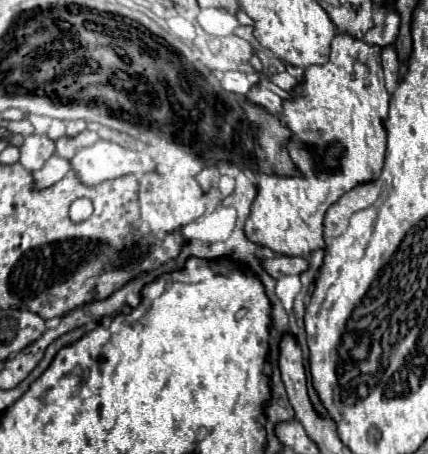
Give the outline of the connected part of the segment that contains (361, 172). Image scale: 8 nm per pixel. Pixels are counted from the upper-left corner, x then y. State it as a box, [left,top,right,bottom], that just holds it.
[244,34,390,256]

